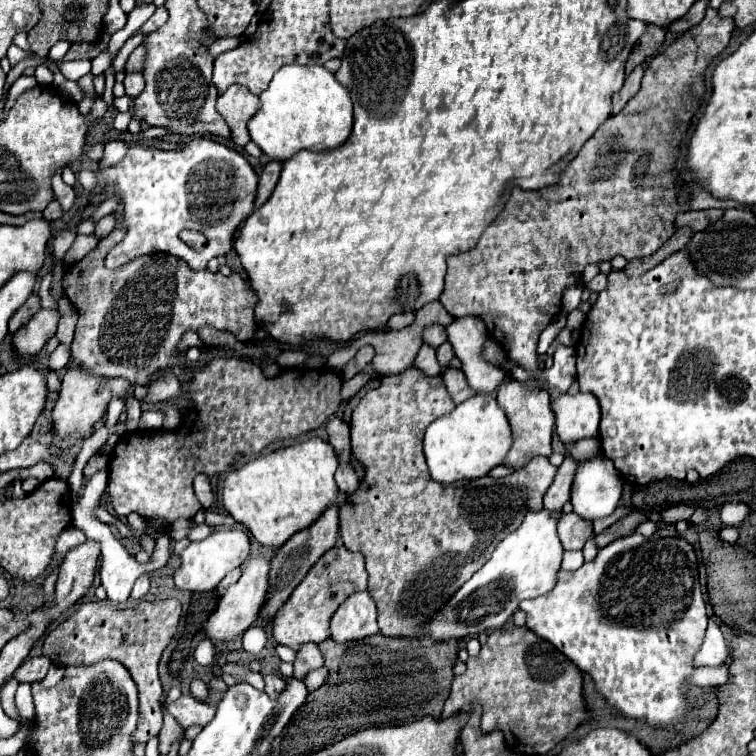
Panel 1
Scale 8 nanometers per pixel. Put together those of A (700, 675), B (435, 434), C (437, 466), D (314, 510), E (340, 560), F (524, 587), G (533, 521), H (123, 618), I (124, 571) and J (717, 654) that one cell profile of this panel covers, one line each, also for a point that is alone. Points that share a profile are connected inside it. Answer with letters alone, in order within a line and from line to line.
A
B C
D
E
F G
H
I
J

